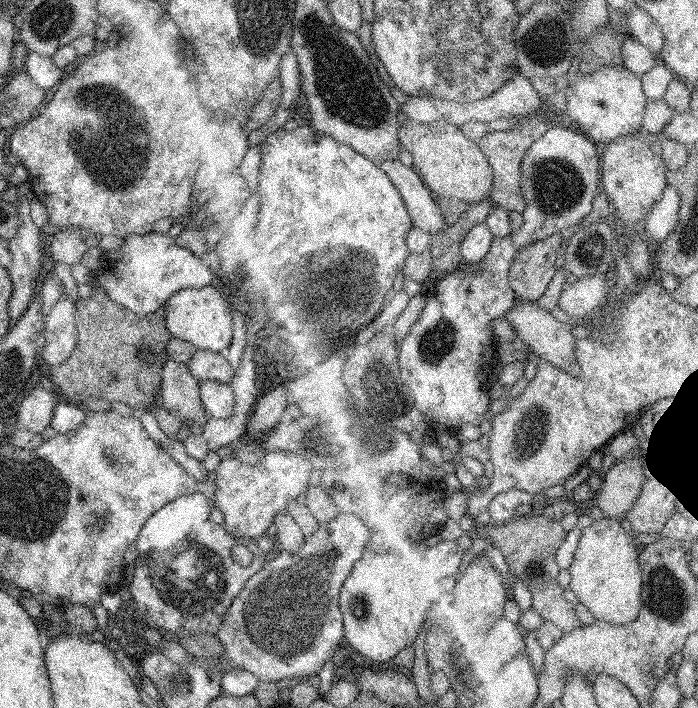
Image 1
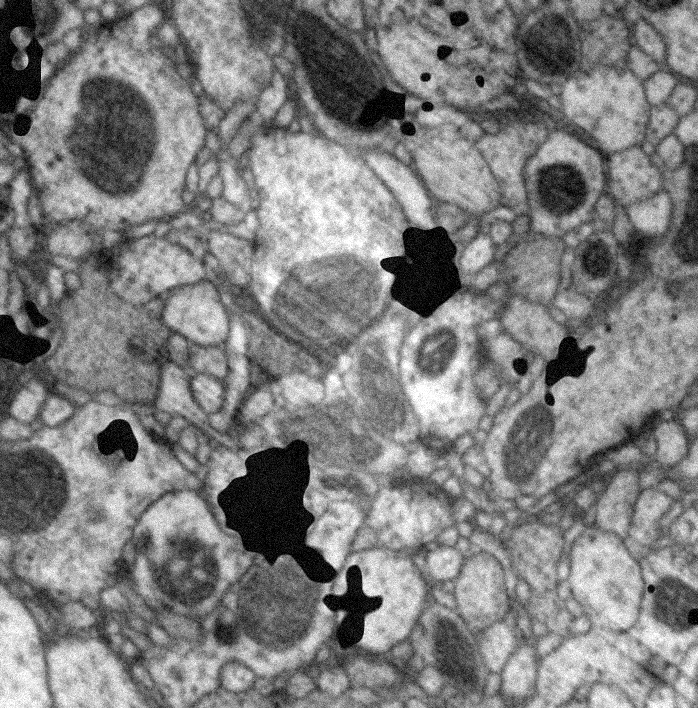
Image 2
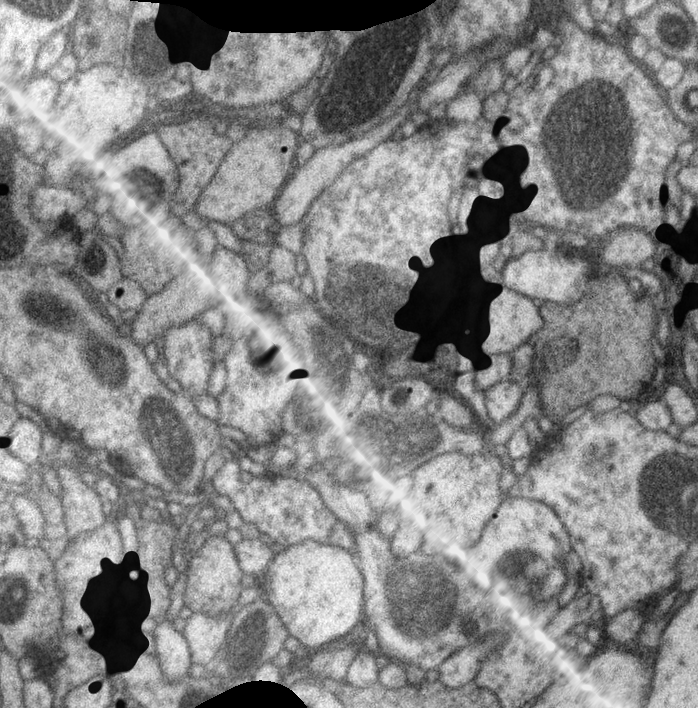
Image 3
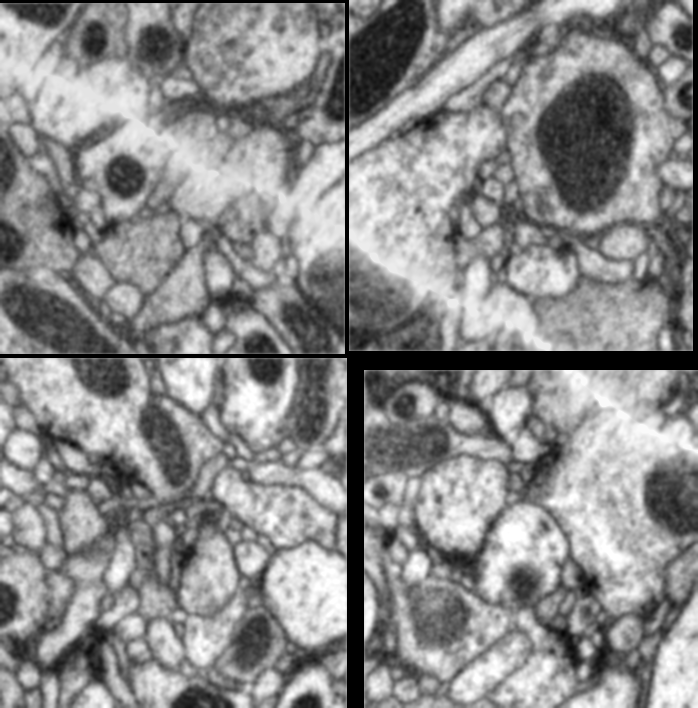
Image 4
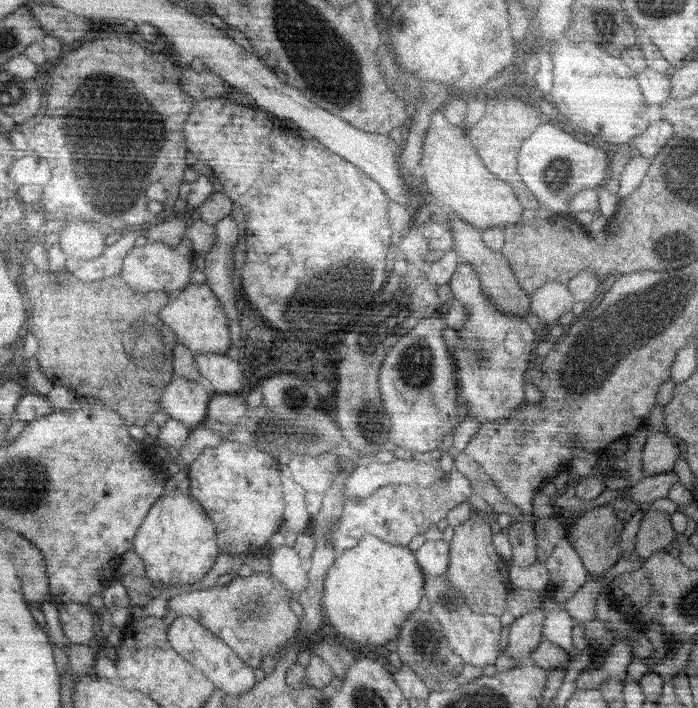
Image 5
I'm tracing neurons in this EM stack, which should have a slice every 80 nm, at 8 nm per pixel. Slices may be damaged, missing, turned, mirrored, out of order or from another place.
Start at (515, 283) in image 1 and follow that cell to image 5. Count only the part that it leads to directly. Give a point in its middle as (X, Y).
(697, 179)

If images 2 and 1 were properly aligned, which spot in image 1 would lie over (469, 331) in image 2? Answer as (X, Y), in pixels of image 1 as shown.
(466, 324)

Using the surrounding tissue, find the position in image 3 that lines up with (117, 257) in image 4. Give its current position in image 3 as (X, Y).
(125, 253)

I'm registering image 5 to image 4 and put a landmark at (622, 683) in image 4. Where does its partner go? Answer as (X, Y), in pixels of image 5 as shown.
(81, 673)

